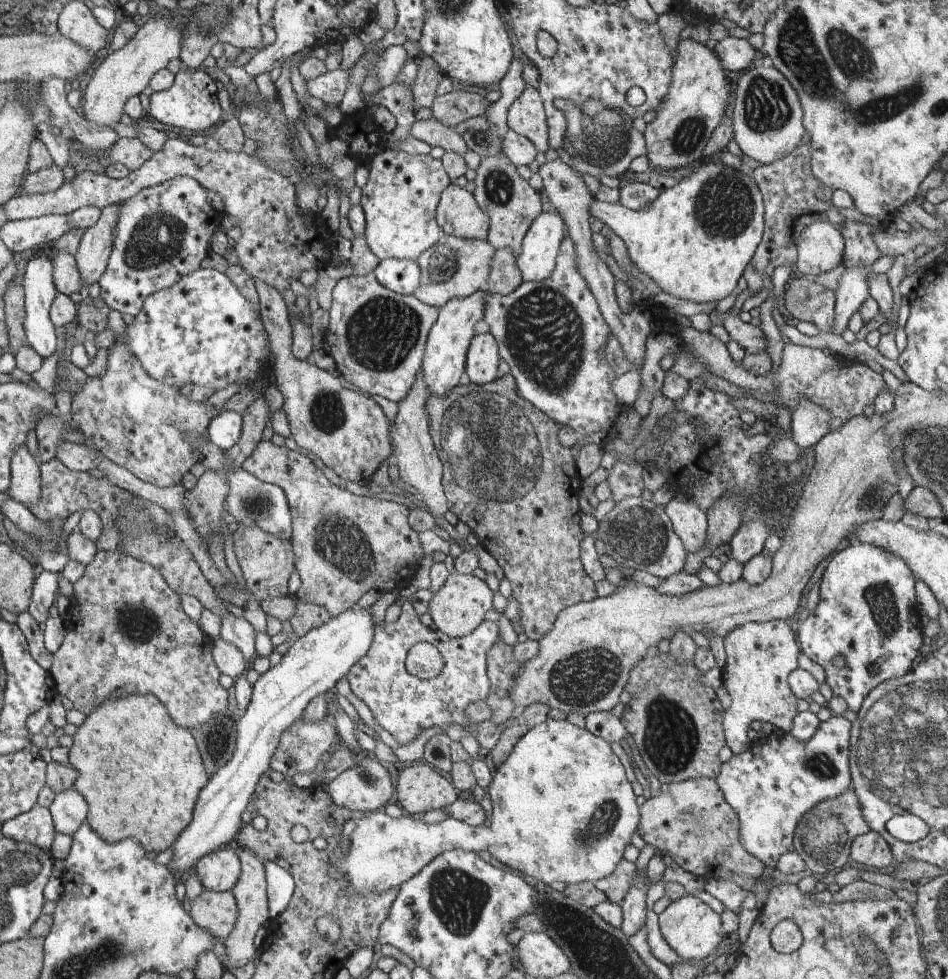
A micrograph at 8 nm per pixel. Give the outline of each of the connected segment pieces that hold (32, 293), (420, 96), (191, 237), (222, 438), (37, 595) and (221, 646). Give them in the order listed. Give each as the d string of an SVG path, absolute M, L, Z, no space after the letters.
M39 248L34 251L33 256L26 260L24 277L21 282L24 290L24 319L23 328L26 336L27 344L37 352L43 359L51 356L55 351L55 332L54 325L51 322L49 310L57 291L54 287L53 266L51 259L46 255L44 248Z
M423 57L419 62L417 78L411 88L415 111L430 106L436 96L437 85L445 77L432 58Z
M188 176L141 189L119 206L116 237L105 270L97 280L99 297L110 310L137 317L147 296L193 273L205 258L209 238L220 224L215 220L207 192Z
M223 410L209 422L207 438L224 451L231 448L239 438L241 414Z
M43 569L35 579L27 612L38 623L48 618L47 610L49 610L49 606L53 604L53 600L57 597L57 578L59 578L57 572L50 572Z
M219 635L212 638L213 662L221 674L226 674L235 680L239 675L244 675L250 663L246 662L241 651L231 643L223 640Z

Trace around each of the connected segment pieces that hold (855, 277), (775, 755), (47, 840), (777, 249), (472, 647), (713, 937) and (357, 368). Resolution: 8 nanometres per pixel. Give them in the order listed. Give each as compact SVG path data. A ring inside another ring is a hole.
M845 268L839 276L837 286L833 290L835 295L834 317L828 332L841 334L845 330L849 319L858 312L863 301L870 296L866 283L869 268Z
M843 716L821 721L815 732L806 740L798 741L789 731L775 730L767 735L766 742L749 746L739 754L731 755L719 765L714 781L718 784L724 801L736 812L739 821L739 844L767 868L776 868L778 858L793 851L793 832L798 820L820 802L842 795L850 786L849 731L851 723Z
M35 804L33 809L2 822L2 836L24 842L41 850L49 850L56 830L48 811Z
M810 144L797 145L787 156L753 170L746 170L761 193L764 206L764 227L761 240L749 264L760 274L763 281L769 281L775 267L787 264L795 269L797 243L802 230L815 221L827 221L825 211L831 202L820 200L815 195L817 188L825 187L810 171Z
M411 585L399 591L399 596L403 597L403 603L397 620L394 622L385 622L384 625L379 624L374 626L374 636L370 648L367 649L367 652L362 657L359 657L354 662L346 674L351 692L359 700L363 700L377 724L393 736L399 746L411 742L415 736L419 736L427 728L437 726L437 728L441 728L444 732L449 724L457 723L461 726L465 724L466 716L463 712L465 712L467 706L477 701L485 701L486 696L490 693L490 682L485 673L485 652L498 640L498 629L495 619L482 622L477 629L466 634L464 637L450 637L449 642L447 642L447 636L445 634L441 634L441 631L437 632L437 629L435 629L435 640L437 640L435 646L437 646L437 650L444 660L442 669L437 676L430 679L420 679L409 674L404 667L408 650L414 644L421 643L421 640L429 640L431 642L431 636L433 636L433 630L427 628L427 626L423 626L419 622L413 606L409 602L409 597L413 596L415 591L416 588Z
M685 894L671 903L658 914L658 929L664 941L683 959L705 958L717 946L726 941L720 926L719 915L695 895Z
M374 274L352 275L339 279L332 288L328 325L322 332L321 347L334 359L339 375L349 384L370 396L383 396L398 403L406 396L420 370L430 328L438 309L422 303L411 295L398 295L384 287Z

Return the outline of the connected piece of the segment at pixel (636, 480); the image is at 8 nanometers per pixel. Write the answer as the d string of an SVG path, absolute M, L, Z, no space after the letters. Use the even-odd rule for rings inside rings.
M615 461L606 477L611 497L614 502L623 498L637 498L643 492L641 471L643 467L637 463L626 464L625 461Z

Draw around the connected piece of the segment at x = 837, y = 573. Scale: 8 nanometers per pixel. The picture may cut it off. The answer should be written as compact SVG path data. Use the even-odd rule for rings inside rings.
M851 542L826 564L819 582L819 601L813 612L798 624L798 646L813 662L824 668L825 682L832 694L841 696L847 710L857 712L867 693L887 679L903 676L922 645L921 611L915 601L915 581L907 565L895 555L875 545ZM843 656L844 665L835 667L831 660Z

